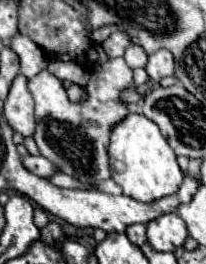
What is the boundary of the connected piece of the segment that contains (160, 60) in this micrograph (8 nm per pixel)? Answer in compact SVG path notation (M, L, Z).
M158 50L154 54L148 56L148 64L146 64L146 72L148 76L158 82L164 76L172 76L174 74L174 58L168 50Z

